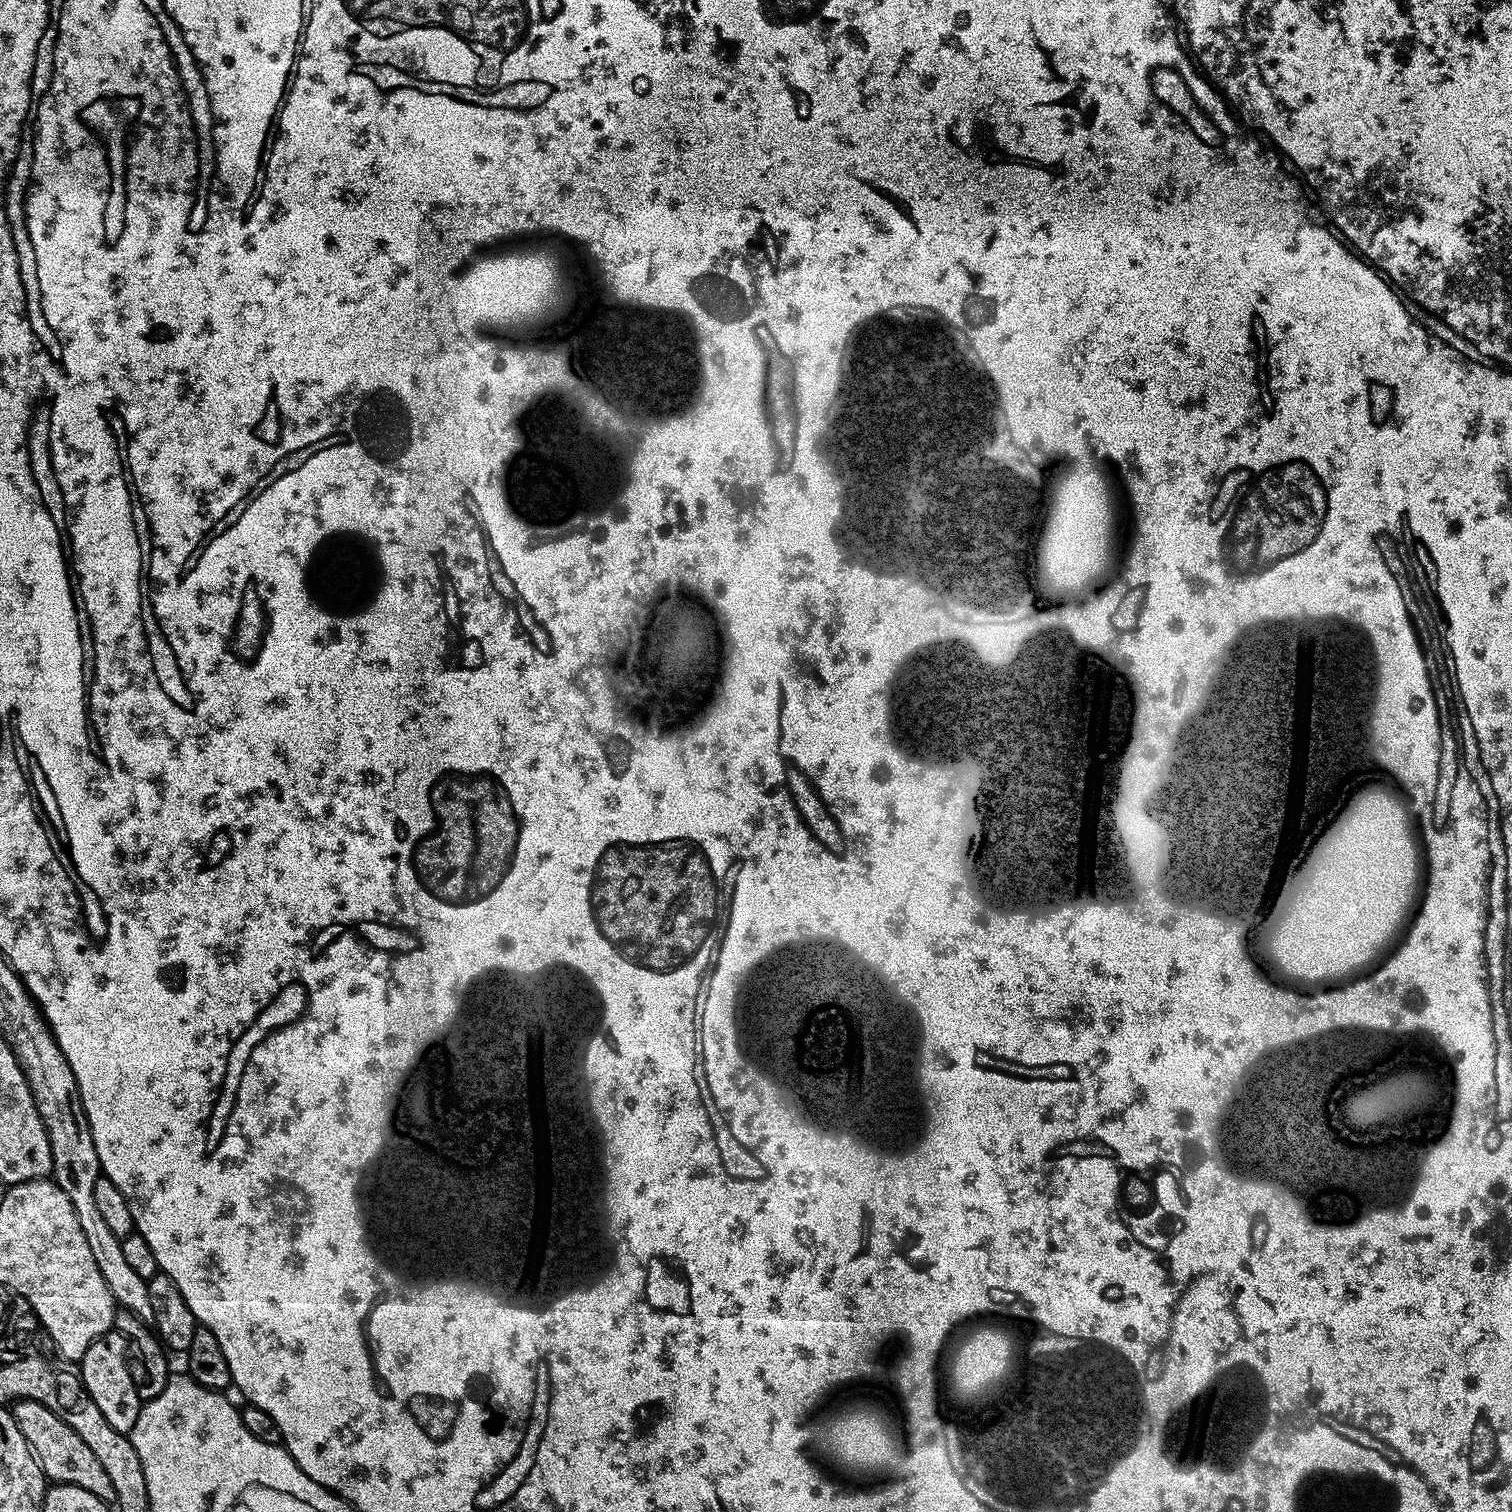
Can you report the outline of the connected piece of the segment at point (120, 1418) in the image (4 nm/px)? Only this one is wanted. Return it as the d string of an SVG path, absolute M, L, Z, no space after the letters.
M113 1330L90 1342L90 1350L86 1350L86 1354L78 1362L80 1381L86 1386L90 1398L94 1398L94 1403L98 1405L98 1410L102 1410L106 1422L110 1422L114 1430L125 1434L131 1434L134 1430L134 1422L138 1422L142 1403L136 1389L137 1377L132 1376L128 1369L128 1356L130 1360L128 1339L121 1332Z

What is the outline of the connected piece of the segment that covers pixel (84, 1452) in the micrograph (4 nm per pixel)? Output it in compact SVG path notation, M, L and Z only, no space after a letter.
M17 1400L11 1405L11 1410L14 1422L18 1422L18 1430L22 1430L22 1438L26 1438L45 1477L52 1484L82 1486L82 1490L90 1490L90 1494L98 1494L98 1498L115 1501L110 1474L106 1474L102 1462L98 1462L98 1454L94 1454L94 1450L90 1450L90 1446L86 1446L70 1426L66 1426L61 1416L37 1400Z

